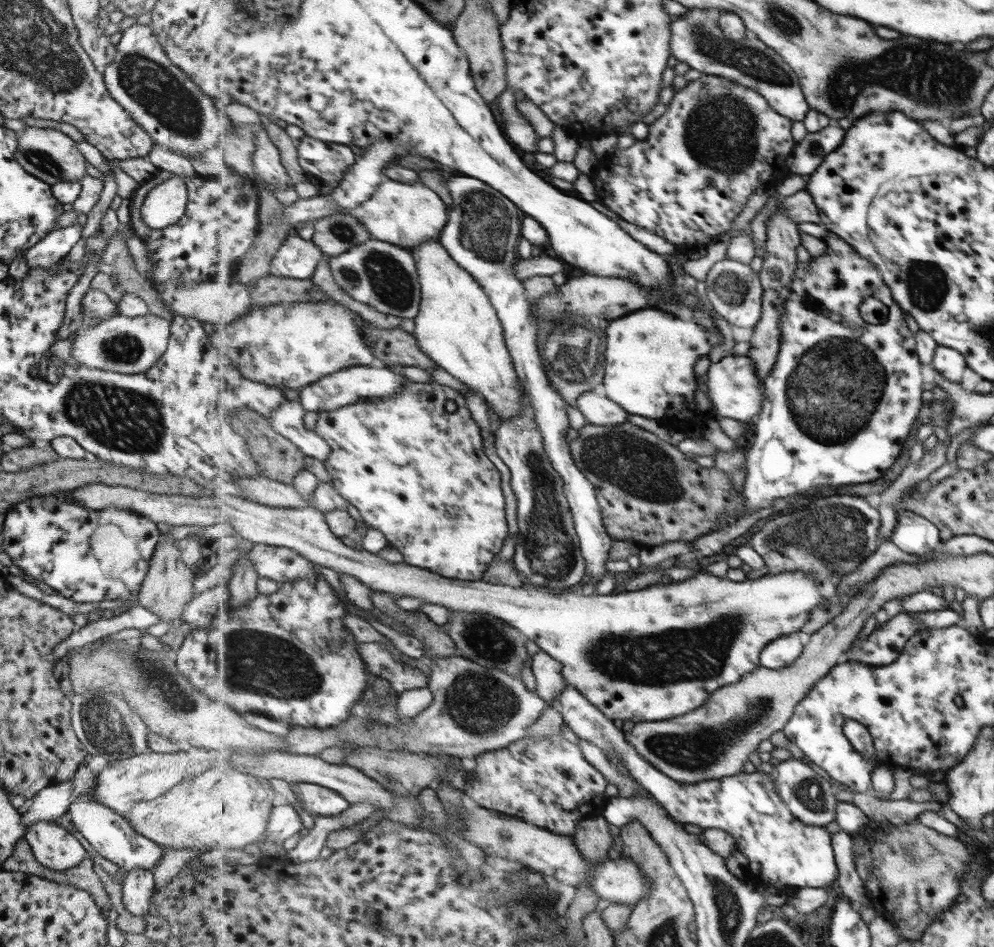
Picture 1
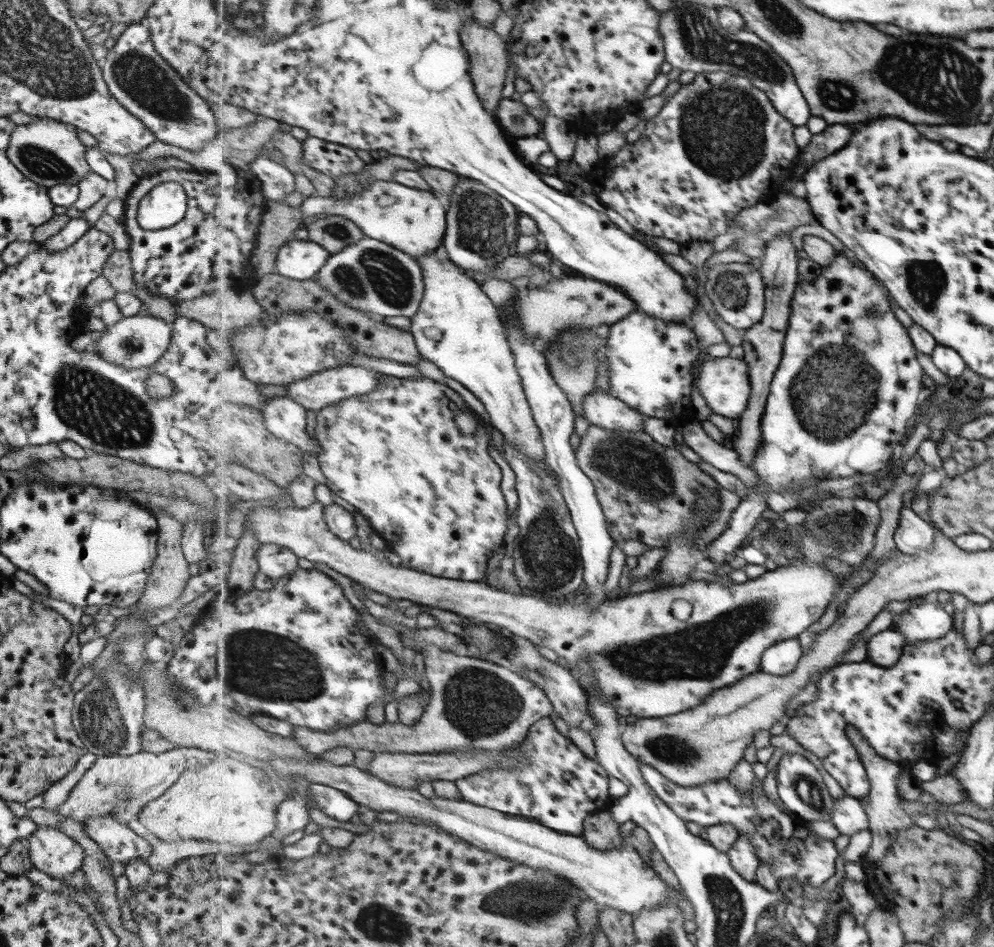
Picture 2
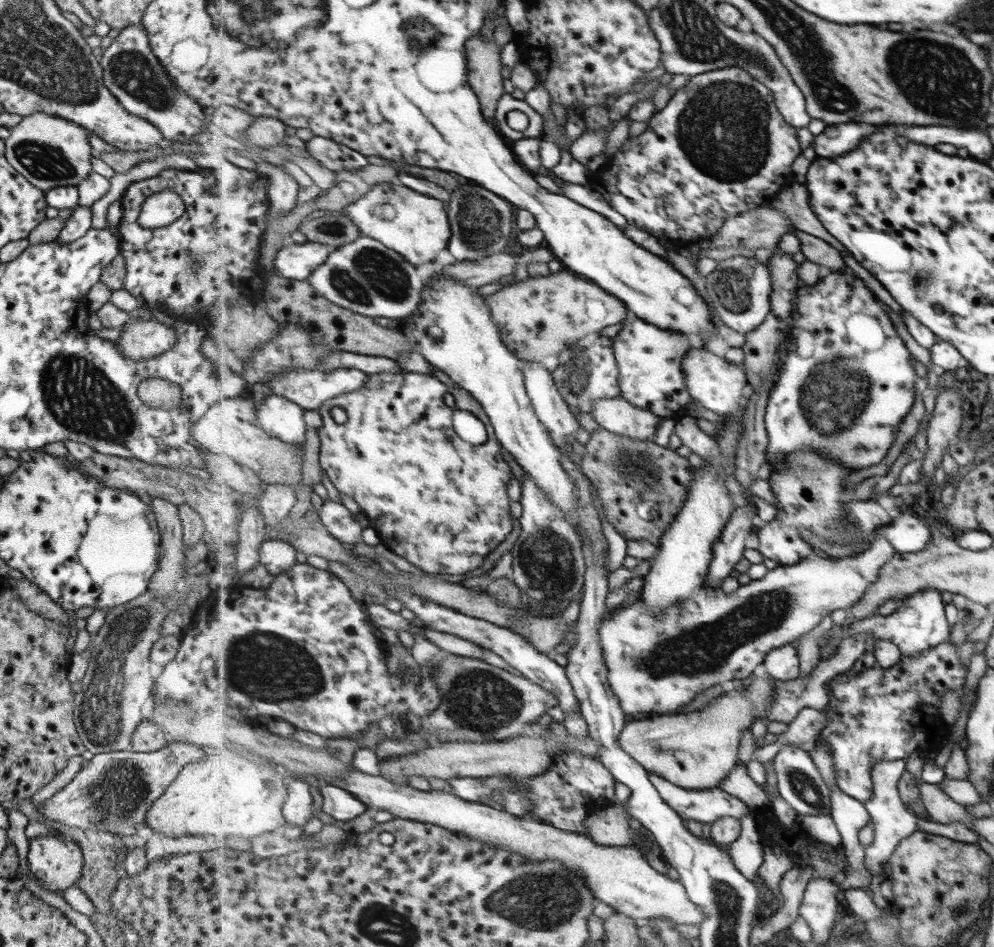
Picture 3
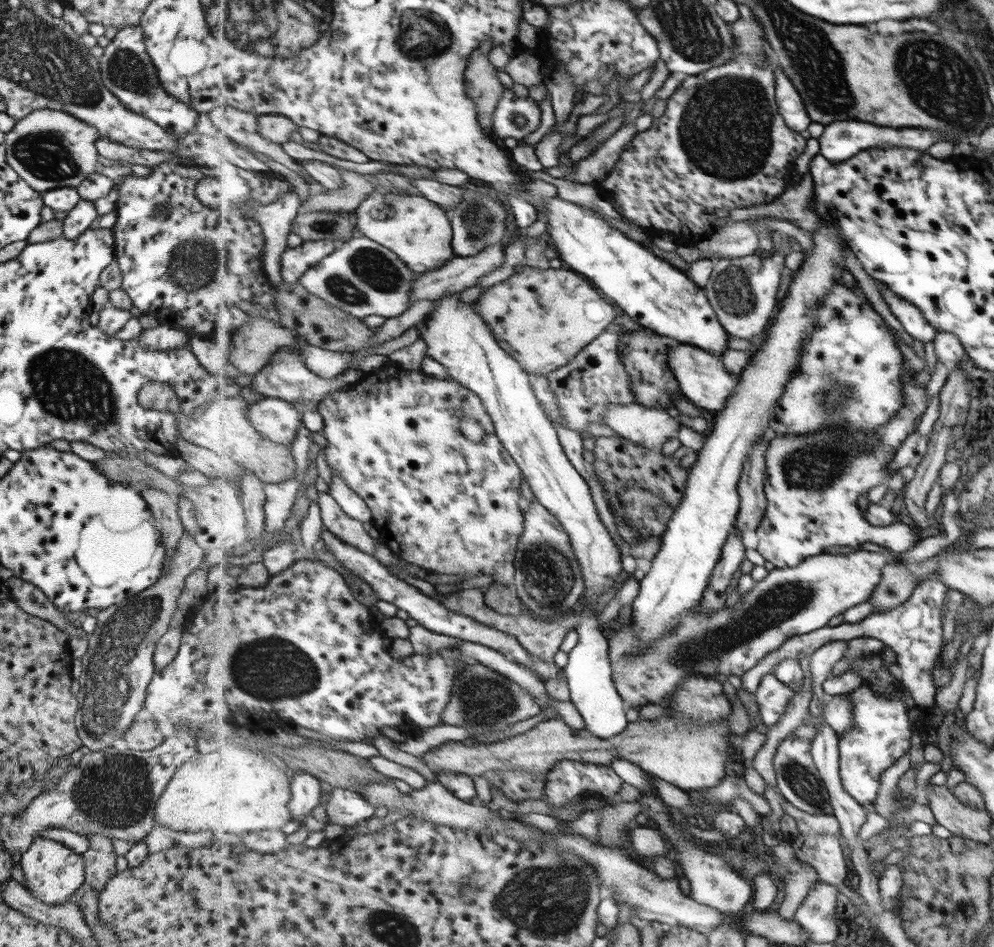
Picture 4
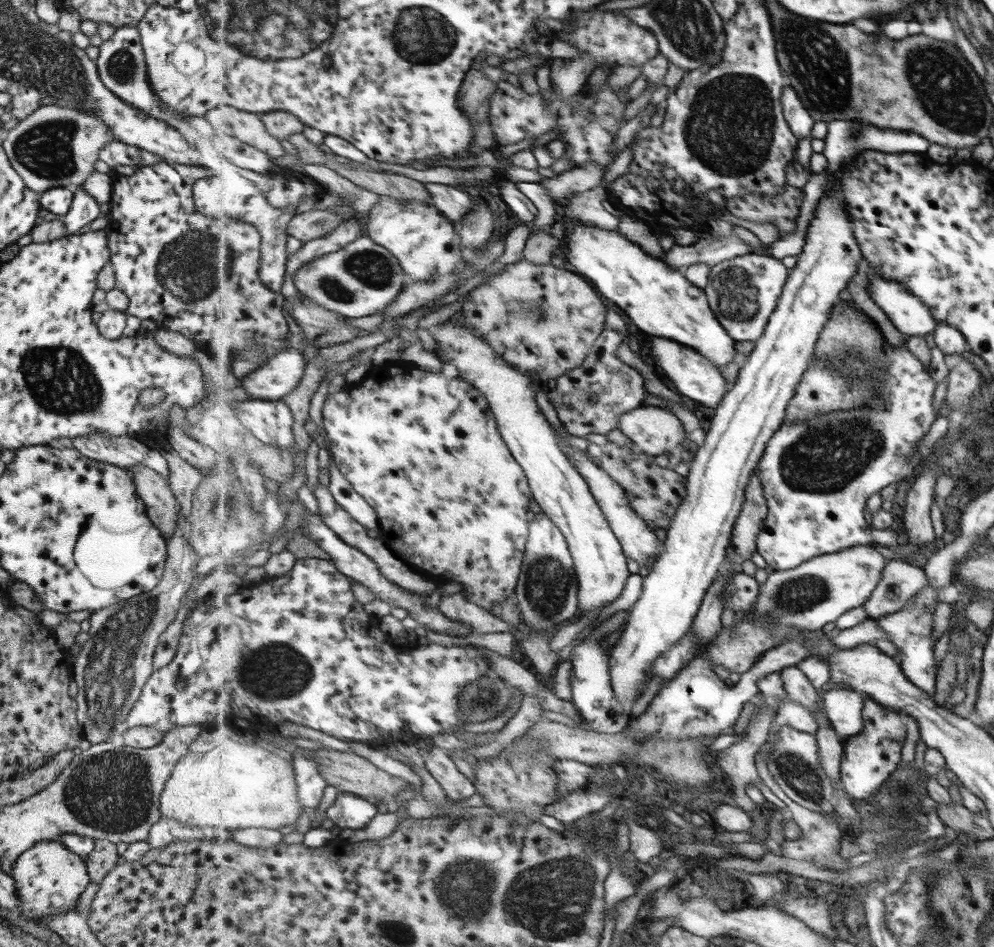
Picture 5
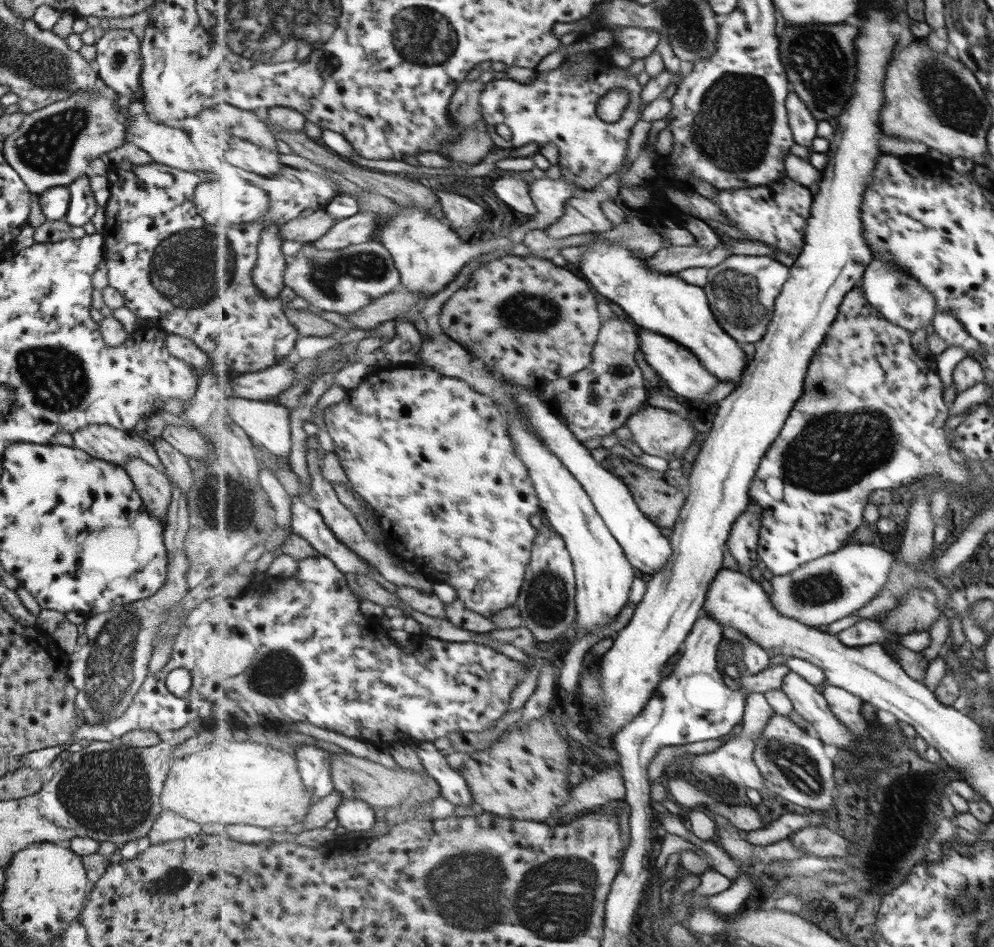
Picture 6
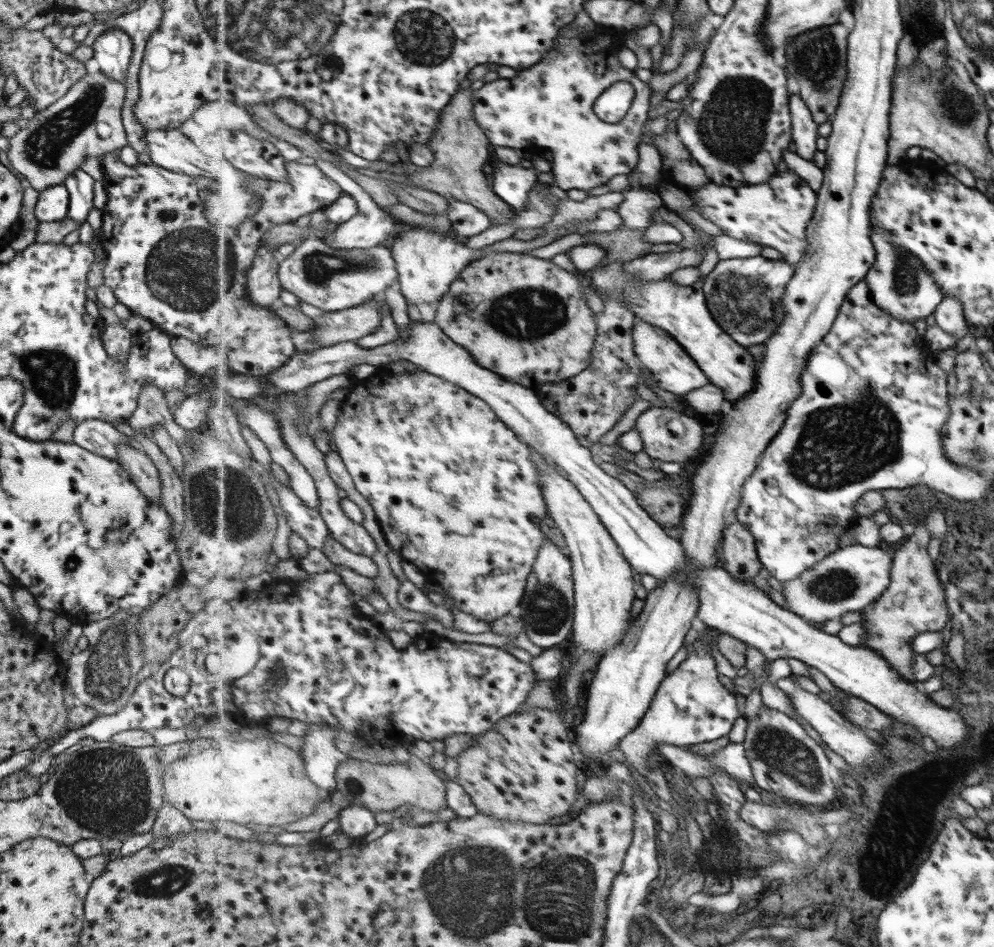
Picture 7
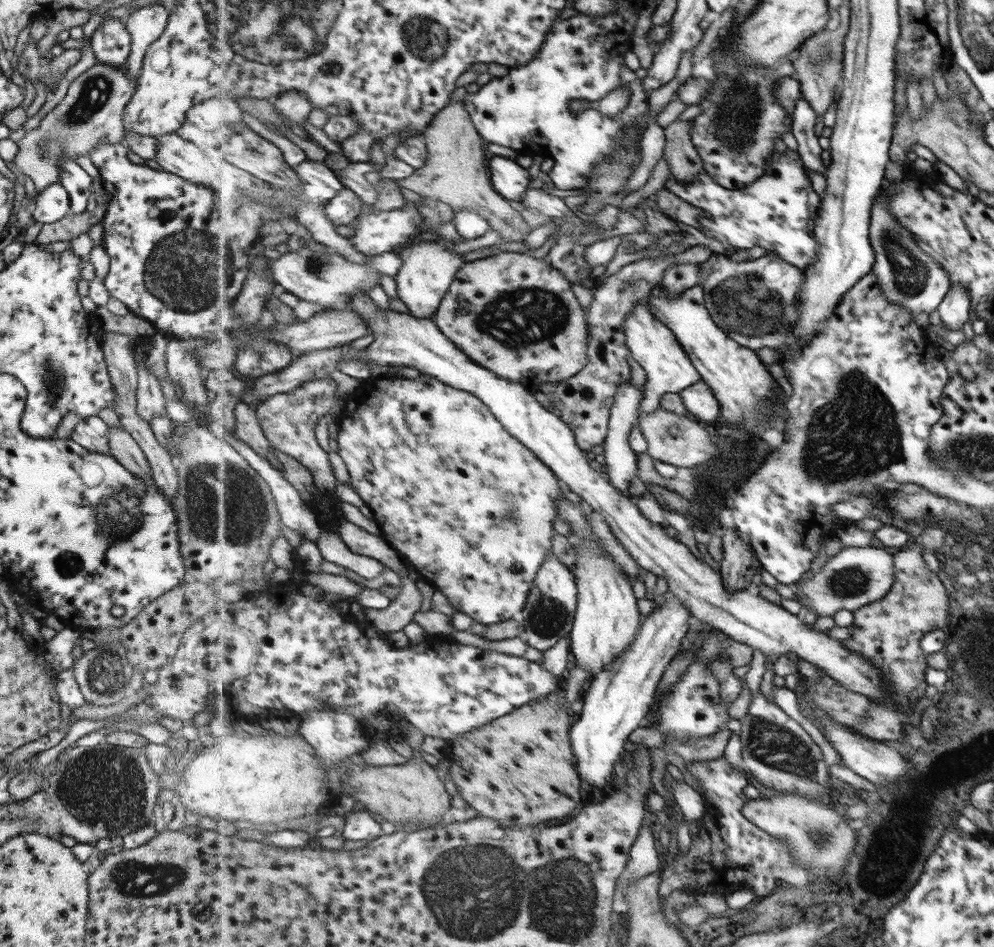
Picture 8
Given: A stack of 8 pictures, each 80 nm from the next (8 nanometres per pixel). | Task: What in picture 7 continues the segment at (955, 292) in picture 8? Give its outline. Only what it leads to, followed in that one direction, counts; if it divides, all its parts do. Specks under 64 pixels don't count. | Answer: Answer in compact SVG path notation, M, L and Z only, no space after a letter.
M955 297L942 298L932 312L935 326L938 326L946 334L953 336L956 342L959 342L965 334L971 332L962 312L963 307L960 305L958 298Z

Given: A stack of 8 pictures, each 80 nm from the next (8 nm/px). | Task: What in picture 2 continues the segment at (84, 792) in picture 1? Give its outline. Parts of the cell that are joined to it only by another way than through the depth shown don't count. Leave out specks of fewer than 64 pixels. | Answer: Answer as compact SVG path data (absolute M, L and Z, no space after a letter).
M89 817L83 821L84 829L86 832L86 838L91 837L100 848L101 852L106 856L110 862L122 862L127 864L131 859L143 859L149 856L151 852L150 843L147 843L144 839L141 839L138 835L135 835L131 829L125 824L119 824L113 817Z

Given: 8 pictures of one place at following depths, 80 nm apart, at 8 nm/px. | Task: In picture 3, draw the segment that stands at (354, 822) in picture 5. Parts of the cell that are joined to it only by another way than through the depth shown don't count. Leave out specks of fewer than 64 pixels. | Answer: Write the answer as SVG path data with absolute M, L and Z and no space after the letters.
M327 784L319 787L319 791L323 798L324 819L347 822L361 816L365 811L370 811L364 802L344 788Z

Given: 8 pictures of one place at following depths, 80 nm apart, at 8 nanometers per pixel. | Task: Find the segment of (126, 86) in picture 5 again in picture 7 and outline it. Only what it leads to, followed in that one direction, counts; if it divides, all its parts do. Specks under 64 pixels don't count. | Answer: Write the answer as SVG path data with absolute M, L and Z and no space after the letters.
M109 27L94 38L92 58L97 61L100 71L110 79L123 83L126 68L132 53L130 36L117 27Z

